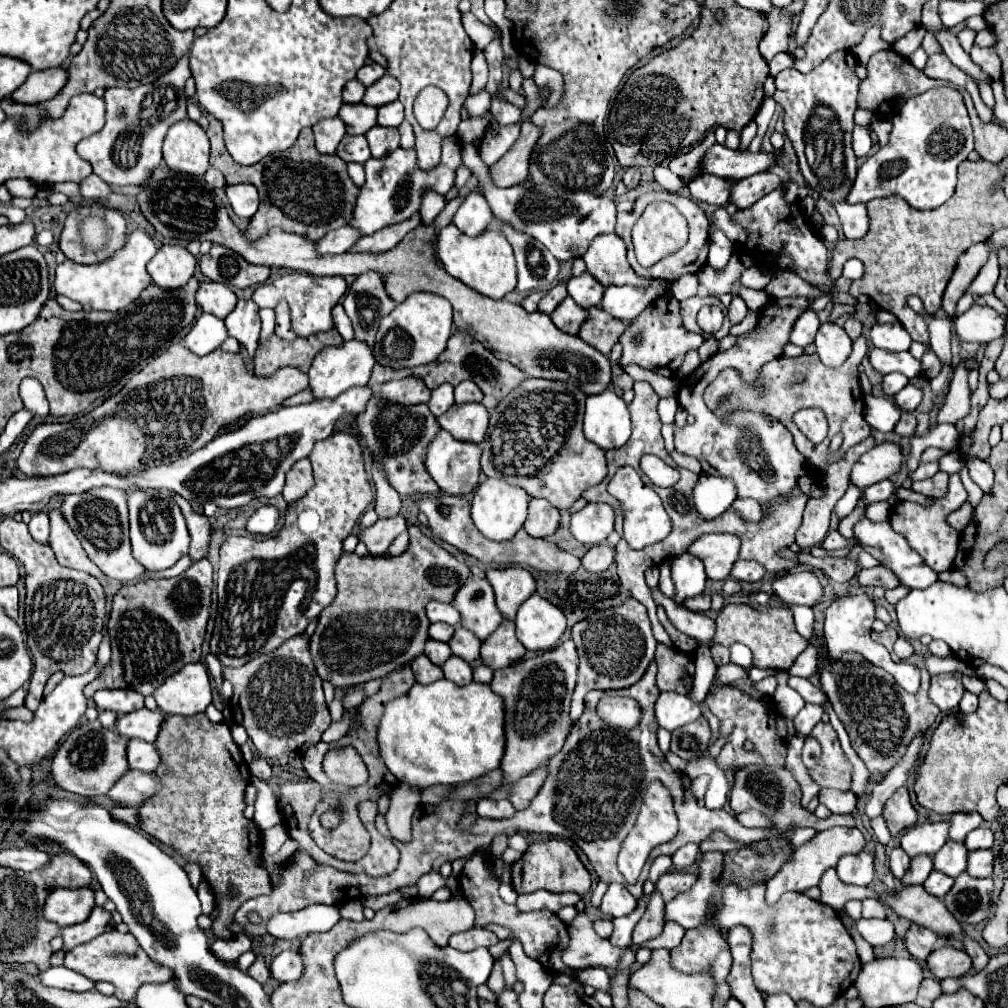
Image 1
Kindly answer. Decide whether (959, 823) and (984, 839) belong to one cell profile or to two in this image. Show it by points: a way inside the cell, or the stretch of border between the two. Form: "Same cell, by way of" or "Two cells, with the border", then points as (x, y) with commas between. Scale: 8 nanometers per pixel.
Two cells, with the border (964, 843), (966, 836), (970, 832), (972, 832), (972, 830), (976, 830), (976, 828), (982, 827), (983, 825), (987, 824)

